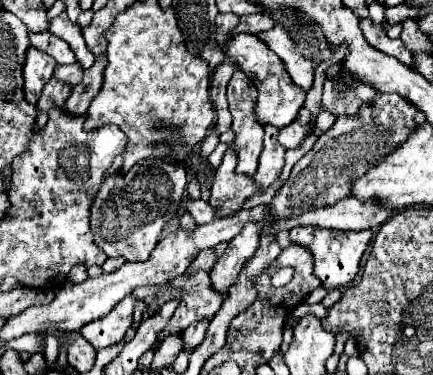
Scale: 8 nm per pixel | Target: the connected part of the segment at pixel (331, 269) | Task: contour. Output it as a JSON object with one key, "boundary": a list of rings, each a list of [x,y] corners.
{"boundary":[[[295,227],[289,231],[289,241],[293,245],[301,245],[311,251],[315,275],[321,279],[321,285],[325,289],[341,289],[353,283],[353,279],[359,273],[359,261],[371,241],[373,231],[331,231],[331,229],[315,229],[315,227]]]}

